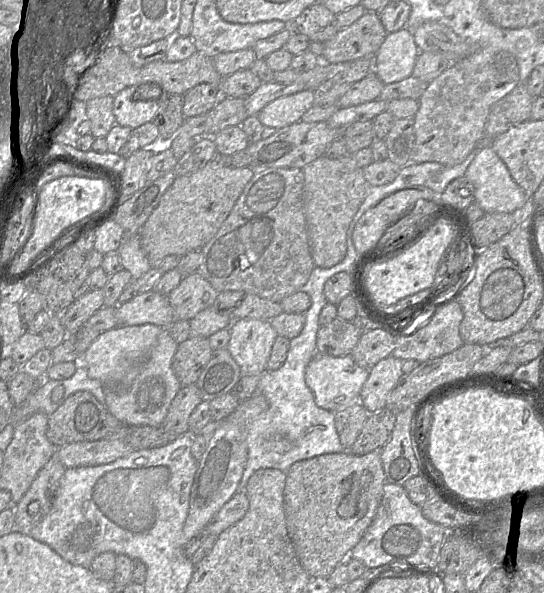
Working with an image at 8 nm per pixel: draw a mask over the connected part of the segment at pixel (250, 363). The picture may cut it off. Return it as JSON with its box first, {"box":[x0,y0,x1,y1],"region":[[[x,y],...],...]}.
{"box":[227,319,278,376],"region":[[[235,319],[229,330],[227,349],[238,364],[241,376],[260,376],[266,370],[278,336],[270,321]]]}

